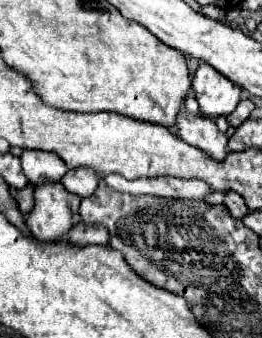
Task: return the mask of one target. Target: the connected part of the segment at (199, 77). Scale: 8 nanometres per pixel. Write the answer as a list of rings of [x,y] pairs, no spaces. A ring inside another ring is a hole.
[[[201,64],[193,76],[193,90],[203,116],[229,116],[239,100],[243,88],[221,76],[213,66]]]

